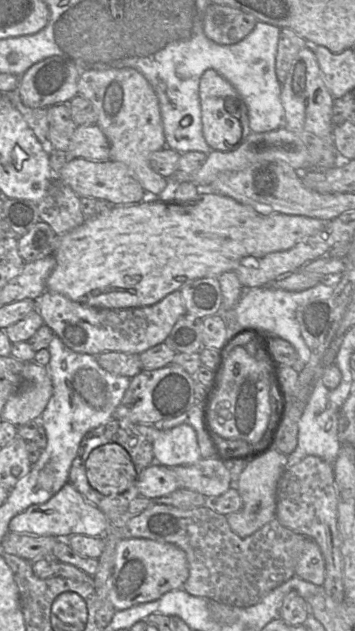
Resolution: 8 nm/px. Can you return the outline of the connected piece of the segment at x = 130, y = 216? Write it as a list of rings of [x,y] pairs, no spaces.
[[[219,193],[197,194],[187,201],[162,201],[146,196],[138,204],[117,205],[110,211],[86,217],[85,221],[59,237],[53,252],[56,265],[46,281],[46,290],[59,293],[89,307],[126,309],[150,306],[185,283],[204,277],[215,277],[234,271],[242,258],[261,258],[268,253],[285,251],[303,238],[326,226],[327,220],[302,215],[272,213],[262,215],[251,206]]]

